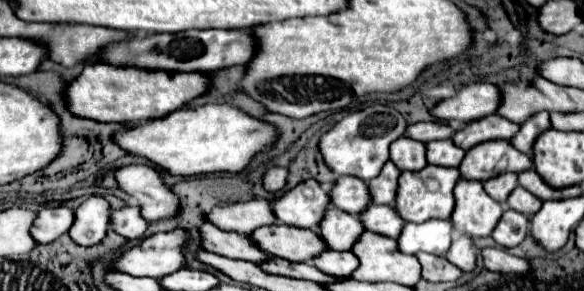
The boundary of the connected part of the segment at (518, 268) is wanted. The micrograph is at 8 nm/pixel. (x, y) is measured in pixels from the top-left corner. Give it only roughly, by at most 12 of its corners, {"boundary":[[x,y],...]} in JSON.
{"boundary":[[485,247],[483,265],[497,273],[525,273],[527,259],[505,249]]}

